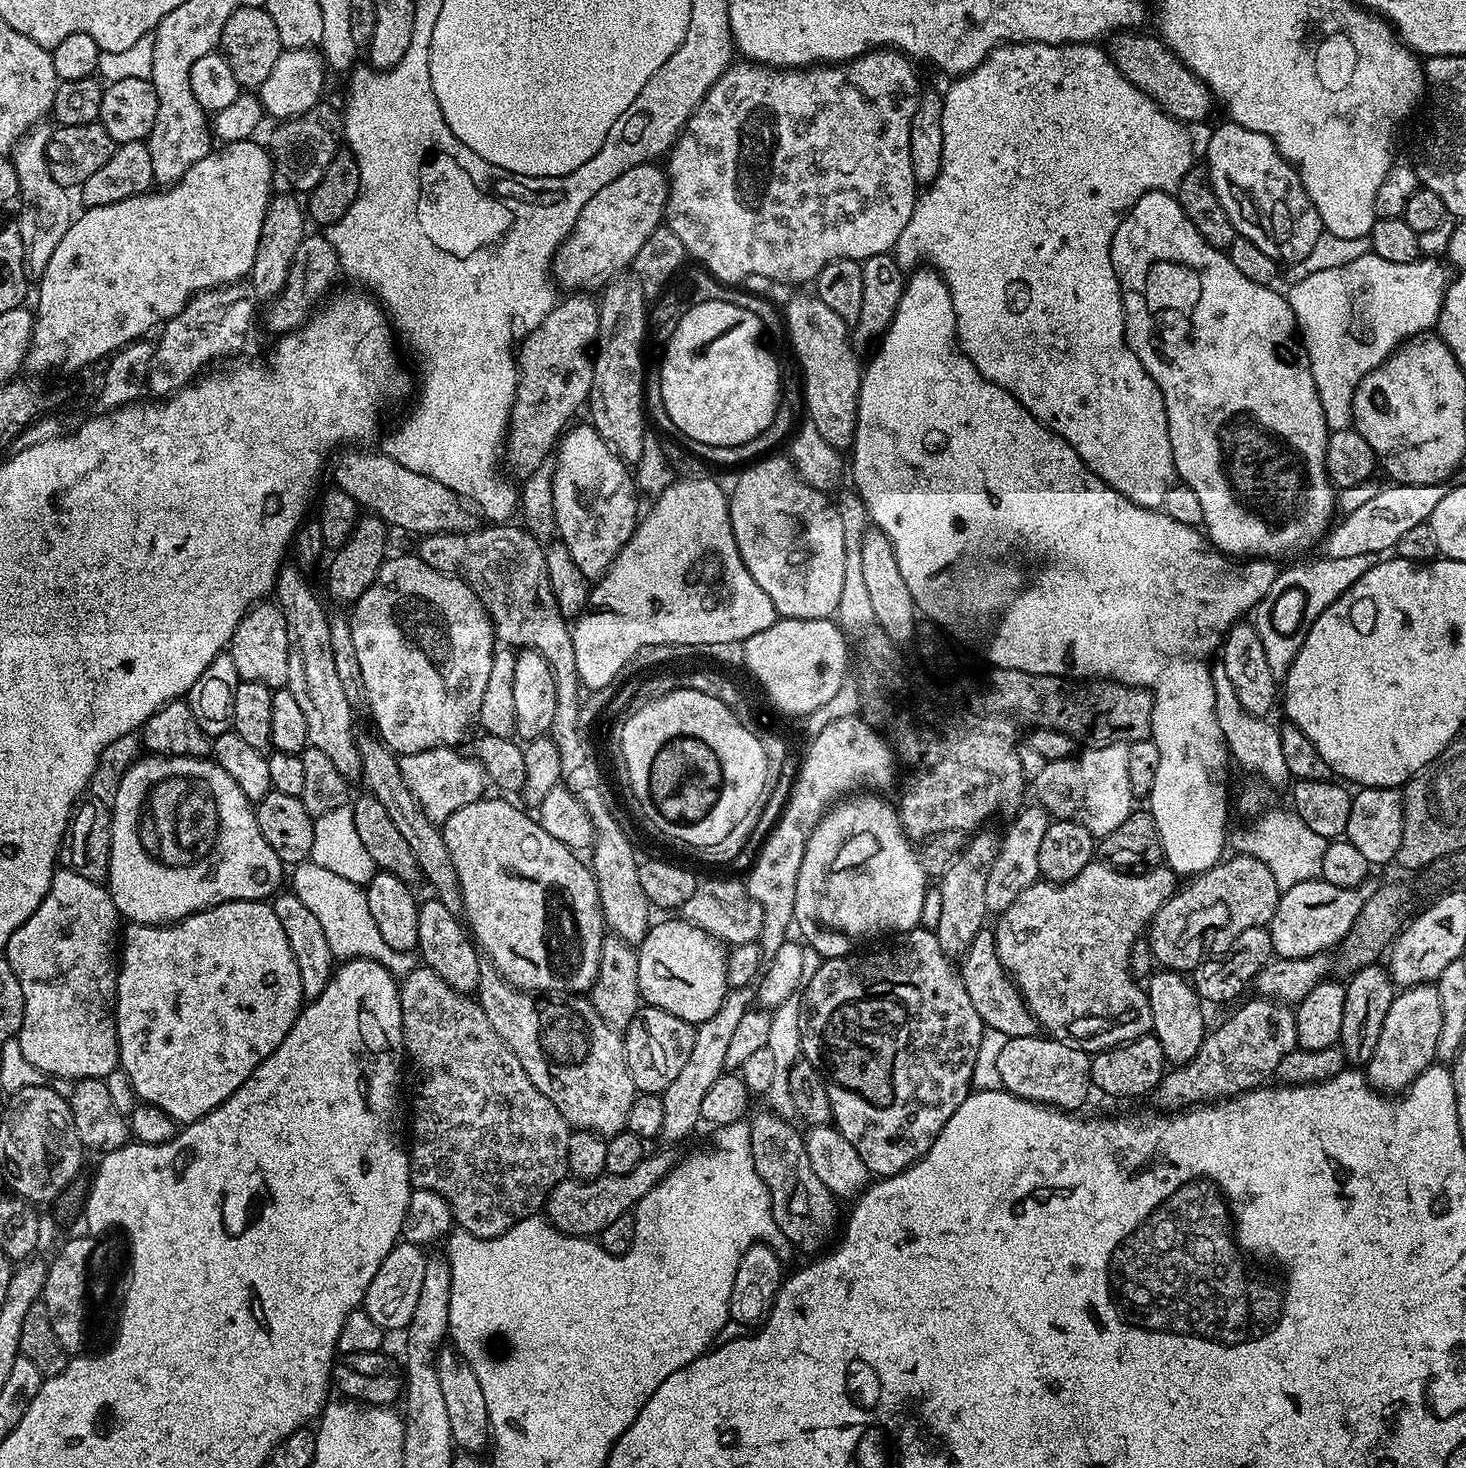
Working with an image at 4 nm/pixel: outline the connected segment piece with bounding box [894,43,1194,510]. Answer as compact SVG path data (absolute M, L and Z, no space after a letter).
M1095 43L1002 44L999 48L994 49L973 72L968 72L965 76L957 76L949 84L952 85L949 86L948 93L945 91L942 96L944 101L944 105L942 106L942 166L940 167L940 173L936 181L933 184L927 185L927 187L917 195L914 214L910 214L910 222L906 222L906 230L902 230L902 234L898 234L898 242L894 249L898 266L905 270L912 270L917 266L925 264L939 272L940 277L946 282L946 286L950 290L950 298L954 302L956 338L960 342L960 348L968 355L970 362L974 362L974 366L986 379L990 382L994 382L998 386L1002 386L1002 390L1009 392L1022 407L1028 409L1029 414L1034 418L1038 418L1047 428L1059 434L1078 454L1078 458L1082 458L1082 462L1086 467L1088 467L1095 476L1107 482L1114 490L1118 490L1118 494L1130 498L1130 502L1134 502L1143 508L1163 509L1166 490L1170 490L1170 486L1177 483L1178 480L1176 467L1174 466L1174 450L1170 450L1170 430L1166 422L1166 402L1162 398L1162 390L1158 390L1154 378L1150 378L1150 374L1146 374L1142 362L1138 362L1134 350L1130 350L1128 341L1124 339L1124 303L1122 302L1122 294L1120 293L1120 283L1114 274L1114 266L1110 258L1110 246L1114 238L1114 230L1118 230L1120 221L1123 220L1124 215L1132 209L1134 202L1138 202L1138 198L1142 198L1142 194L1146 194L1147 192L1175 193L1176 187L1182 182L1182 178L1186 178L1186 174L1194 166L1187 127L1185 127L1181 121L1174 119L1173 116L1162 111L1153 100L1146 98L1146 94L1142 94L1142 90L1138 90L1138 86L1134 86L1129 82L1127 78L1112 65L1111 57L1107 51Z

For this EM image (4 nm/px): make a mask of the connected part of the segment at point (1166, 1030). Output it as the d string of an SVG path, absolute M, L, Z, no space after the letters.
M1156 970L1146 983L1146 991L1152 1019L1151 1035L1158 1038L1165 1061L1172 1066L1190 1063L1194 1054L1198 1054L1198 1046L1202 1046L1206 1027L1204 1028L1205 1005L1192 987L1189 977L1171 970Z

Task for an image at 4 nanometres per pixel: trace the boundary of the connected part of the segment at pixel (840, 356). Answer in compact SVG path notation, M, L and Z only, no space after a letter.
M815 294L794 297L788 305L783 305L782 315L786 321L786 336L792 339L800 372L804 375L807 423L812 424L830 446L837 450L851 449L852 439L856 436L862 360L852 347L850 325L838 318L838 314Z

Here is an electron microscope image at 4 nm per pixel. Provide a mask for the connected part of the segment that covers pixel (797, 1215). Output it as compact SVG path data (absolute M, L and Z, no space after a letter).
M765 1110L754 1116L748 1127L748 1137L752 1143L754 1168L770 1194L774 1222L779 1226L780 1235L785 1241L789 1240L794 1247L804 1252L815 1253L837 1235L842 1220L842 1212L840 1216L836 1209L837 1197L819 1180L818 1174L814 1174L810 1158L806 1158L801 1129L796 1129L779 1112Z

